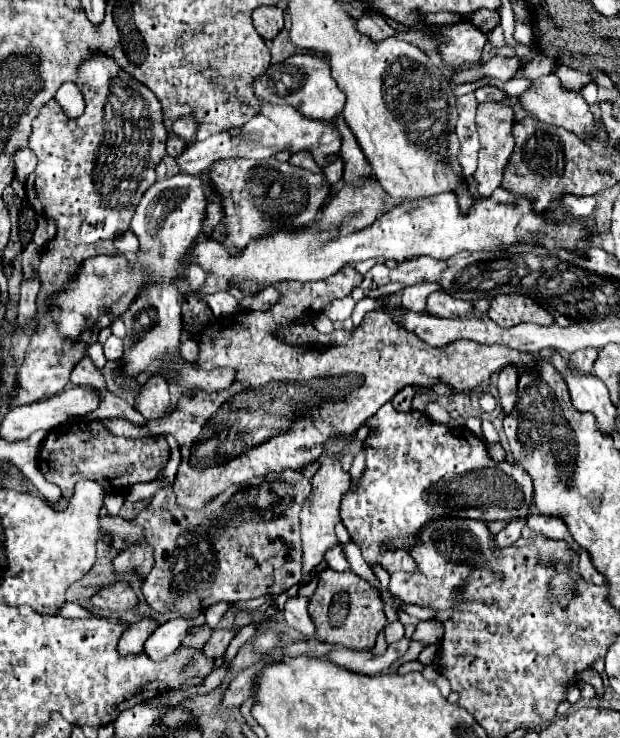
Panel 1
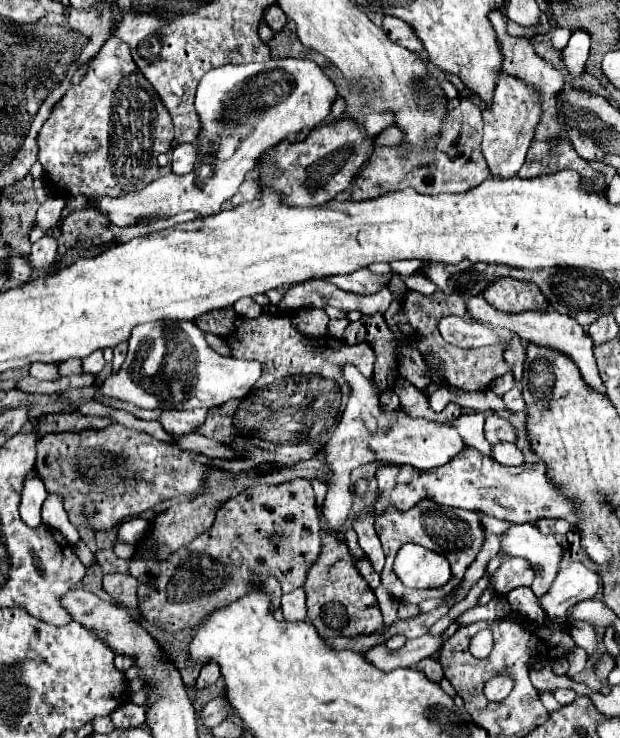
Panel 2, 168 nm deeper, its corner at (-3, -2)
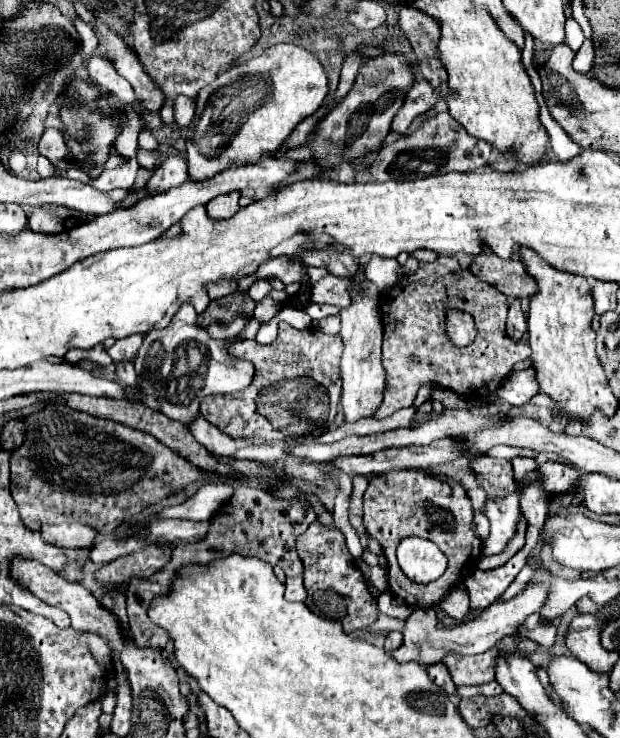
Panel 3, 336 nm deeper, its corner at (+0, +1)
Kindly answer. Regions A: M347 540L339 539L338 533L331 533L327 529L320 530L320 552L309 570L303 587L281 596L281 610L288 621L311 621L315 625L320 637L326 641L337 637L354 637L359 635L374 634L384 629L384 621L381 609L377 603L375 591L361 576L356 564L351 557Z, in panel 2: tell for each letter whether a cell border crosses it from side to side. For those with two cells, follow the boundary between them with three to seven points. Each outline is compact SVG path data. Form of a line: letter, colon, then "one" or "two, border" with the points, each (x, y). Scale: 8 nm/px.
A: two, border (302, 587), (305, 594), (306, 617), (308, 619)

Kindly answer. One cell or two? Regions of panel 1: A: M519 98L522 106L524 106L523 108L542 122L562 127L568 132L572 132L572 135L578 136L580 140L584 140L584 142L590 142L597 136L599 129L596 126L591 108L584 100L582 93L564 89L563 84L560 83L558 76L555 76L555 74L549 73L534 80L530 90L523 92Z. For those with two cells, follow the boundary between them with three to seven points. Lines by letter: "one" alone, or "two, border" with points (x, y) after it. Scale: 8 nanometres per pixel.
A: one

